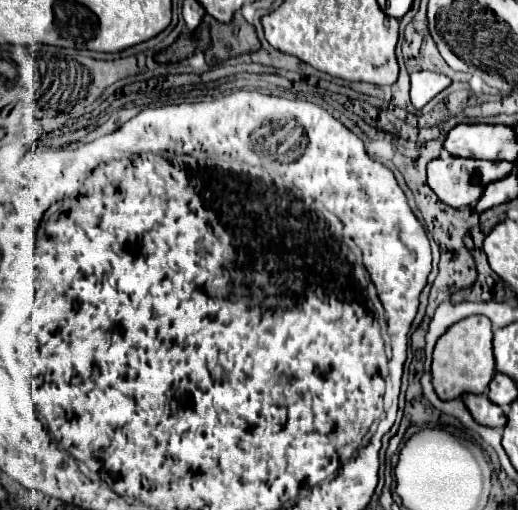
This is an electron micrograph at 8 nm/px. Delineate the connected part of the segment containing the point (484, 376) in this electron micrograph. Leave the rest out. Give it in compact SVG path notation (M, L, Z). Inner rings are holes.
M470 316L452 324L436 342L432 354L432 384L442 400L454 400L466 392L482 394L496 372L492 356L492 324L486 316Z

